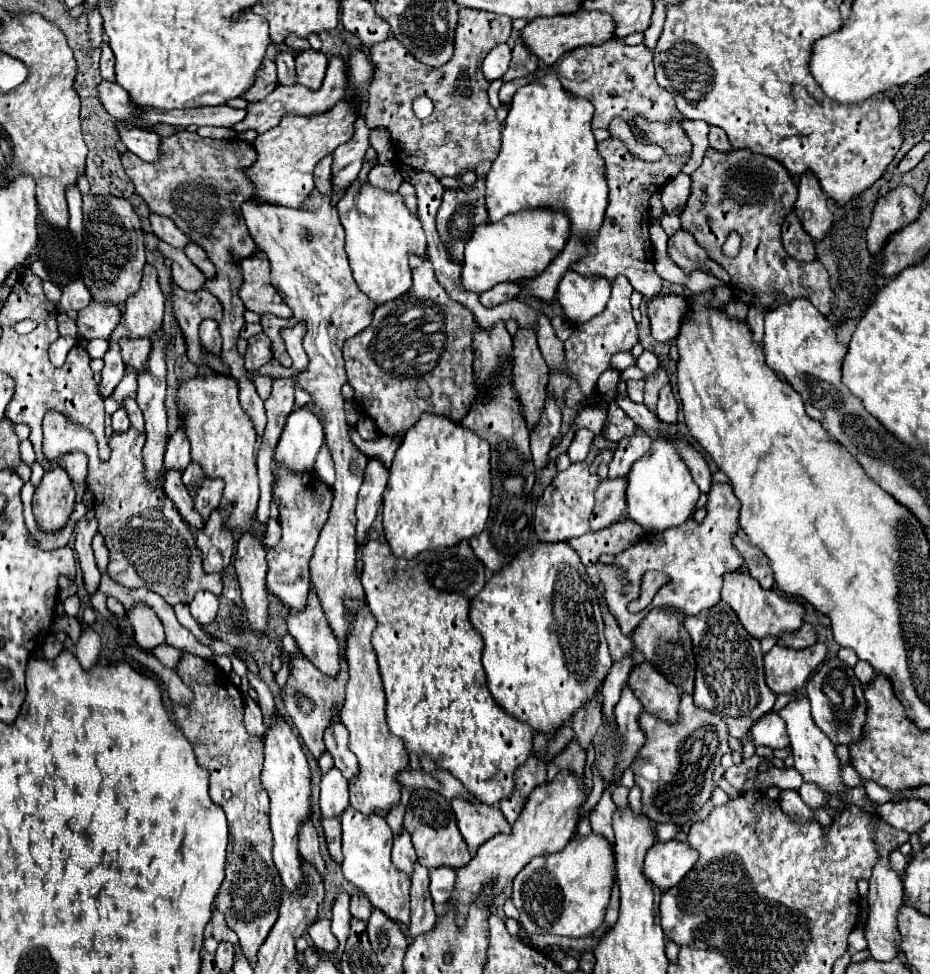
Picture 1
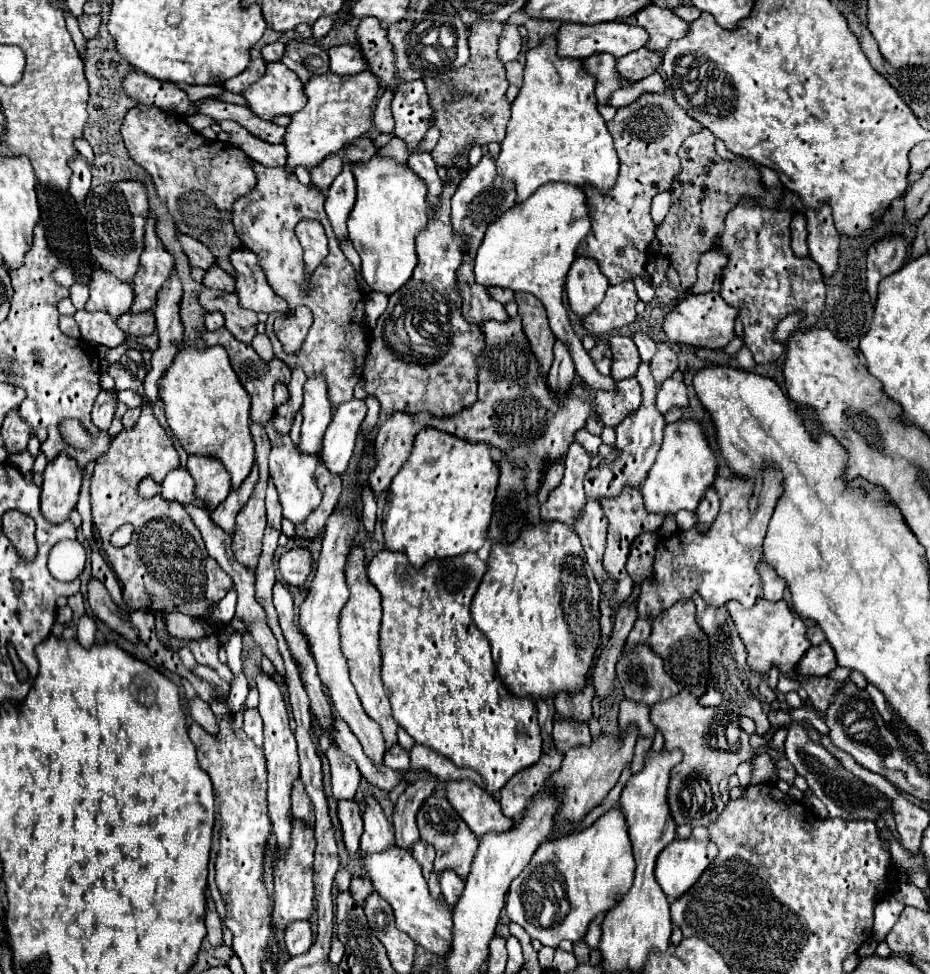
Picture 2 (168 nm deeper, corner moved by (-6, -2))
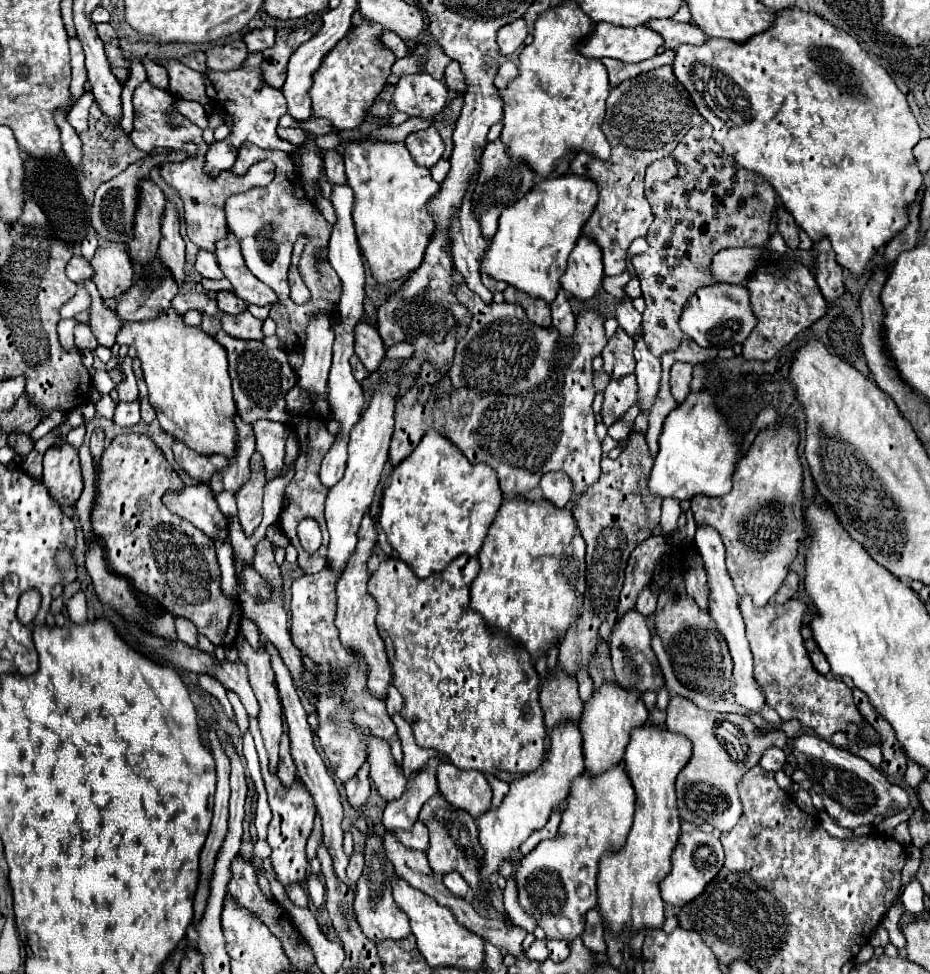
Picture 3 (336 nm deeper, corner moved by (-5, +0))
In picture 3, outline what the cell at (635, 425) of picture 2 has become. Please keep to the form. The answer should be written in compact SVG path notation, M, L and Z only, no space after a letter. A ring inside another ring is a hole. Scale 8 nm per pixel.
M644 338L636 340L634 358L636 358L636 378L638 378L638 402L642 406L642 414L648 414L658 392L660 358L656 358L648 350L648 344L644 342Z

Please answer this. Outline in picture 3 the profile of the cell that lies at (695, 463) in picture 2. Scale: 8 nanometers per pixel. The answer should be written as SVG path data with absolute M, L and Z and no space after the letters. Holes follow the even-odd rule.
M716 382L700 392L690 392L688 398L668 414L660 436L660 450L648 480L652 494L660 498L670 496L676 500L690 500L696 494L724 496L732 488L732 474L740 460L742 436L728 428L726 418L716 408L716 392Z

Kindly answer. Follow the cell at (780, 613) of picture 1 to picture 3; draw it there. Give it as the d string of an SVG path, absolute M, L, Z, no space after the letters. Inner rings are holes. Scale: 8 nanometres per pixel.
M742 596L740 612L754 656L754 678L762 686L768 706L772 706L782 720L798 720L806 730L812 730L824 740L830 740L836 732L846 732L848 724L864 726L862 716L852 702L852 690L840 680L826 680L810 662L800 636L802 618L808 612L808 606L802 600L790 600L786 604L770 602L758 608L752 598Z

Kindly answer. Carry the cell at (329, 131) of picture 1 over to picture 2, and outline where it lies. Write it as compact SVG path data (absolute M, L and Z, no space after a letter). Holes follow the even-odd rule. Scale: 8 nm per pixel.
M369 70L359 76L339 78L335 74L315 76L305 86L307 104L303 110L289 116L289 124L285 128L283 144L287 148L287 164L285 170L291 174L297 166L305 166L309 170L317 168L329 154L341 152L347 144L361 138L371 128L373 102L379 92L379 80Z

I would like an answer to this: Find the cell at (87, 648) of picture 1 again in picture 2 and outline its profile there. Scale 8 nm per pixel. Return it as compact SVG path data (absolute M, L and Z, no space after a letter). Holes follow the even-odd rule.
M81 616L79 624L77 624L77 642L83 646L83 648L91 648L95 644L95 622L89 618L89 616Z

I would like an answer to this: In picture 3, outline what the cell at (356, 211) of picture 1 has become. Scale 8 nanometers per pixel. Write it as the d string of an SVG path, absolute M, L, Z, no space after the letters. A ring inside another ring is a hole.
M376 138L348 140L344 144L344 162L348 186L354 190L352 218L358 244L370 264L376 282L394 282L410 274L424 260L424 246L432 238L434 222L428 214L428 198L440 190L430 170L418 166L404 142L386 142Z

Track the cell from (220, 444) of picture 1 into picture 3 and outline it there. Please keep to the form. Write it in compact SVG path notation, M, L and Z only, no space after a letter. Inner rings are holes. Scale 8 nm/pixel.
M168 308L152 320L124 322L116 334L116 344L136 350L148 386L148 400L166 434L198 454L234 456L236 428L232 416L236 414L236 404L232 398L228 360L224 348L210 334L200 326L184 324L184 318Z

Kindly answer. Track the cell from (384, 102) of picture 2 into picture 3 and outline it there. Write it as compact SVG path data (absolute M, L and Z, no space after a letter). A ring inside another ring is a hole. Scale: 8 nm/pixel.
M430 32L422 38L422 42L416 42L412 46L412 52L408 58L398 58L396 64L392 66L392 74L408 76L416 72L428 72L436 80L444 78L444 68L450 62L450 58L442 52L440 44L432 38Z

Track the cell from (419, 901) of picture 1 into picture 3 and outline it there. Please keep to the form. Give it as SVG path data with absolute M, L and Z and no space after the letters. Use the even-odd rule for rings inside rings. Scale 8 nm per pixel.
M416 820L414 822L414 826L412 826L412 830L398 830L398 832L392 832L406 848L412 848L412 850L420 850L420 852L426 852L426 848L428 848L428 830L426 830L426 826L420 822L420 820Z

